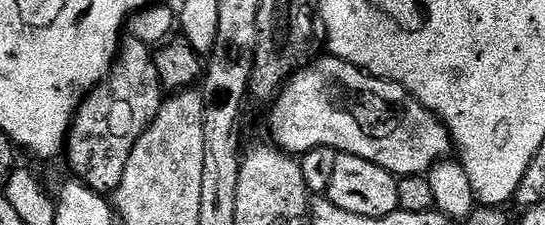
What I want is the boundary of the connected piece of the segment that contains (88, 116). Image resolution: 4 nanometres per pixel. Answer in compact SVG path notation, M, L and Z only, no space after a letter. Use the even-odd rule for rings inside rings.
M132 38L126 39L104 80L85 95L85 99L77 105L77 111L73 113L73 122L69 125L63 152L66 157L69 155L69 168L77 175L74 177L96 192L102 194L116 192L119 182L123 182L123 170L127 170L127 158L131 158L135 142L144 134L145 128L155 118L155 114L159 114L162 99L161 79L153 65L150 45Z

